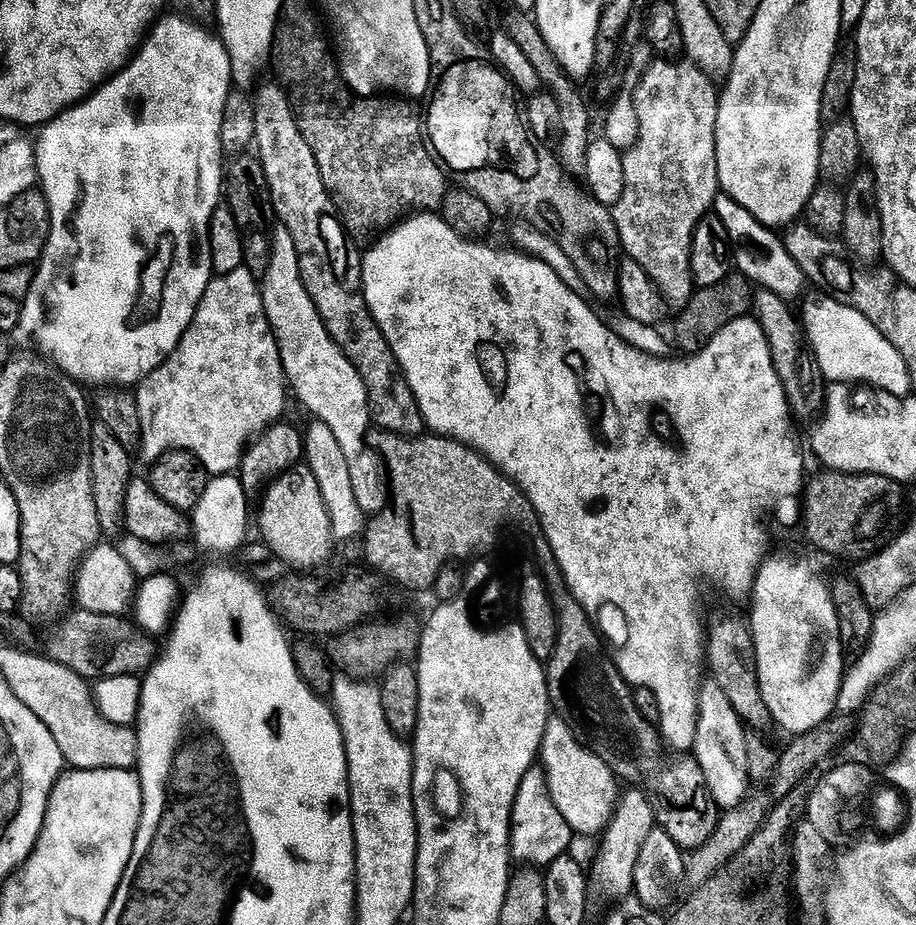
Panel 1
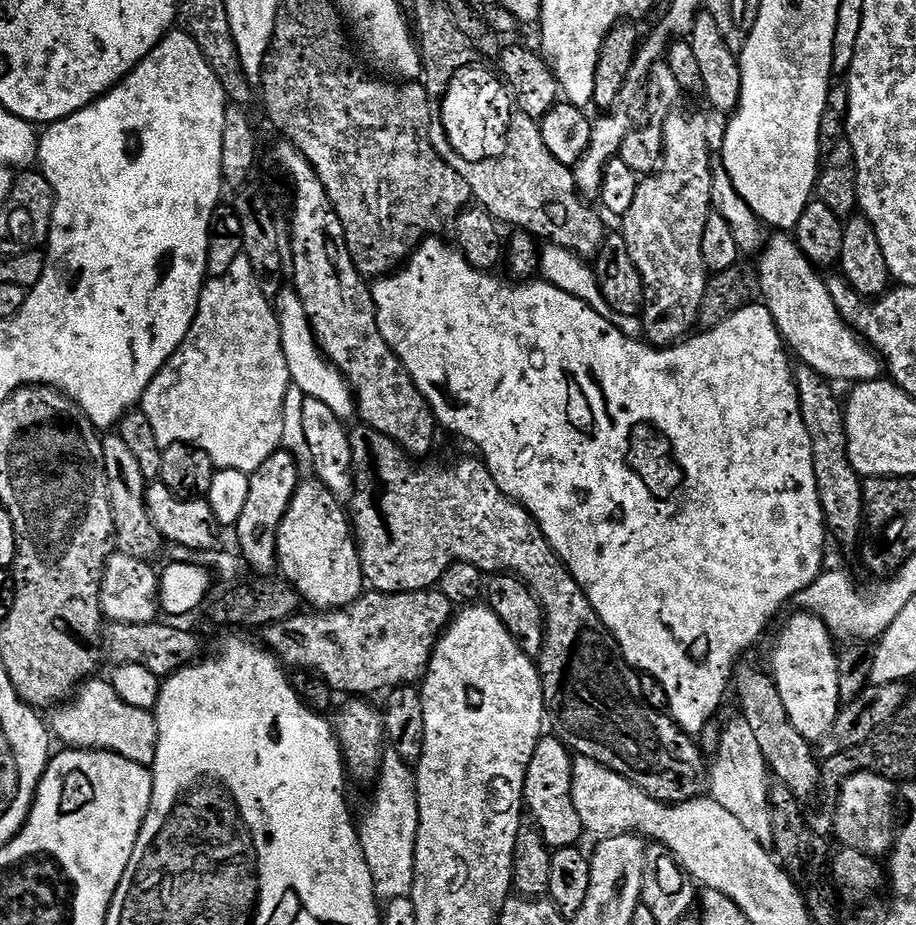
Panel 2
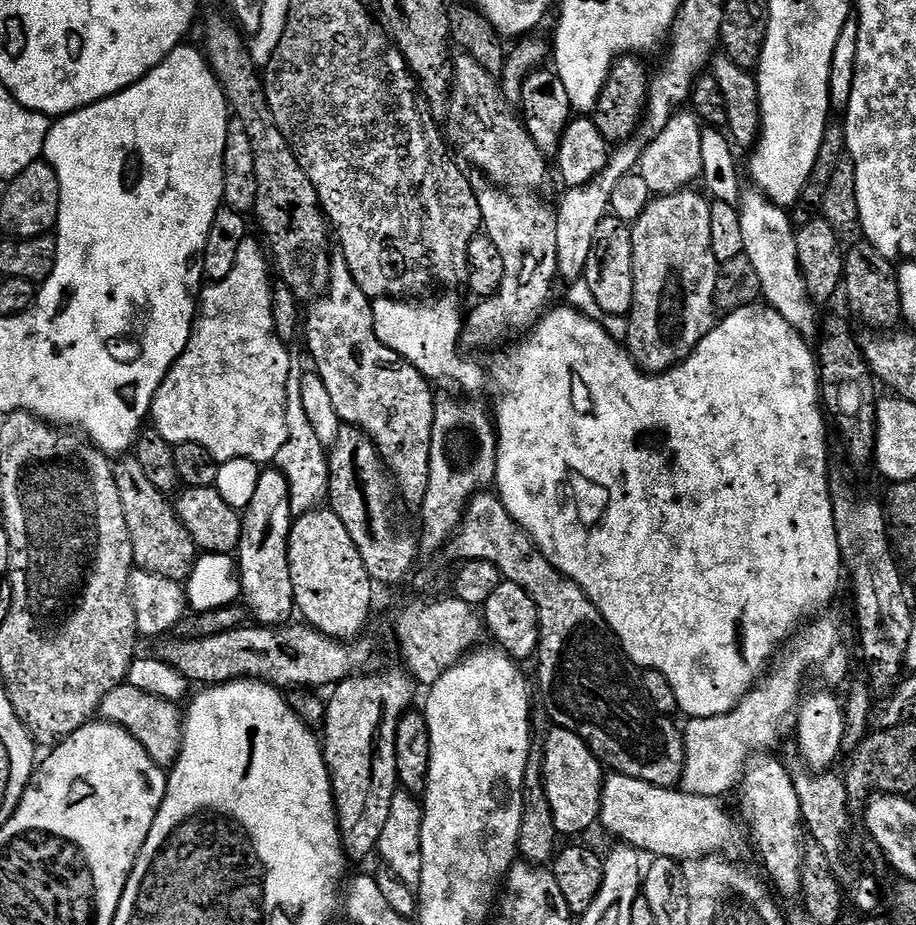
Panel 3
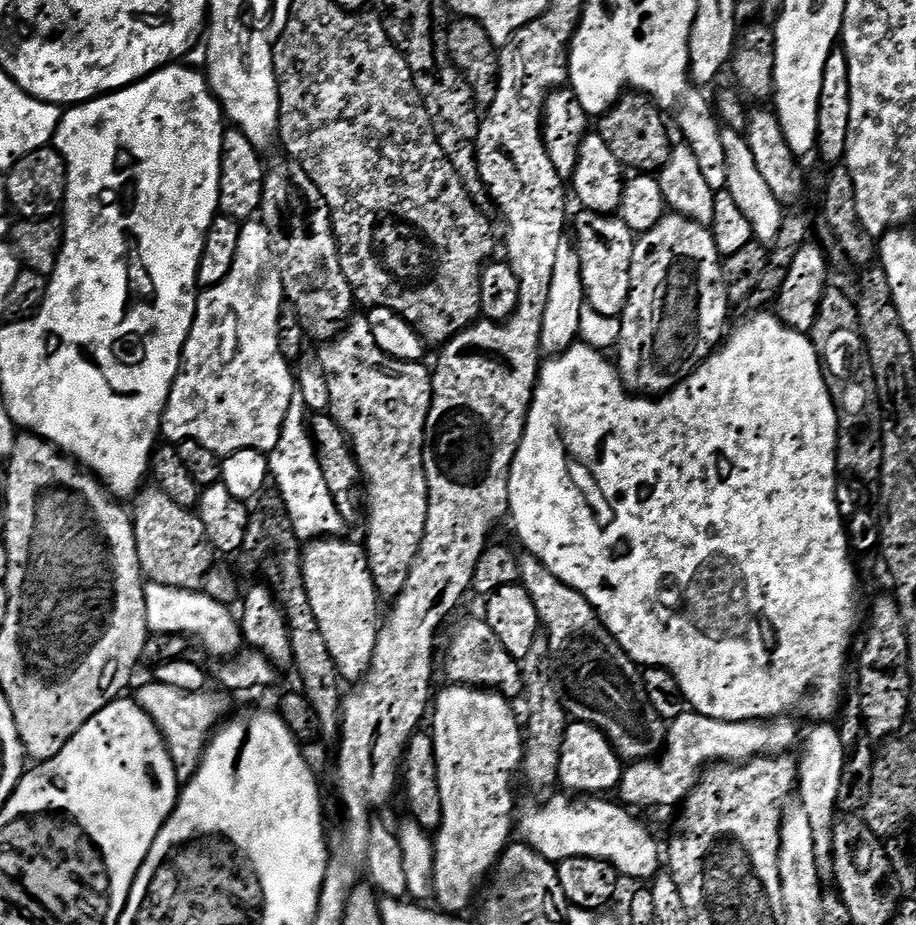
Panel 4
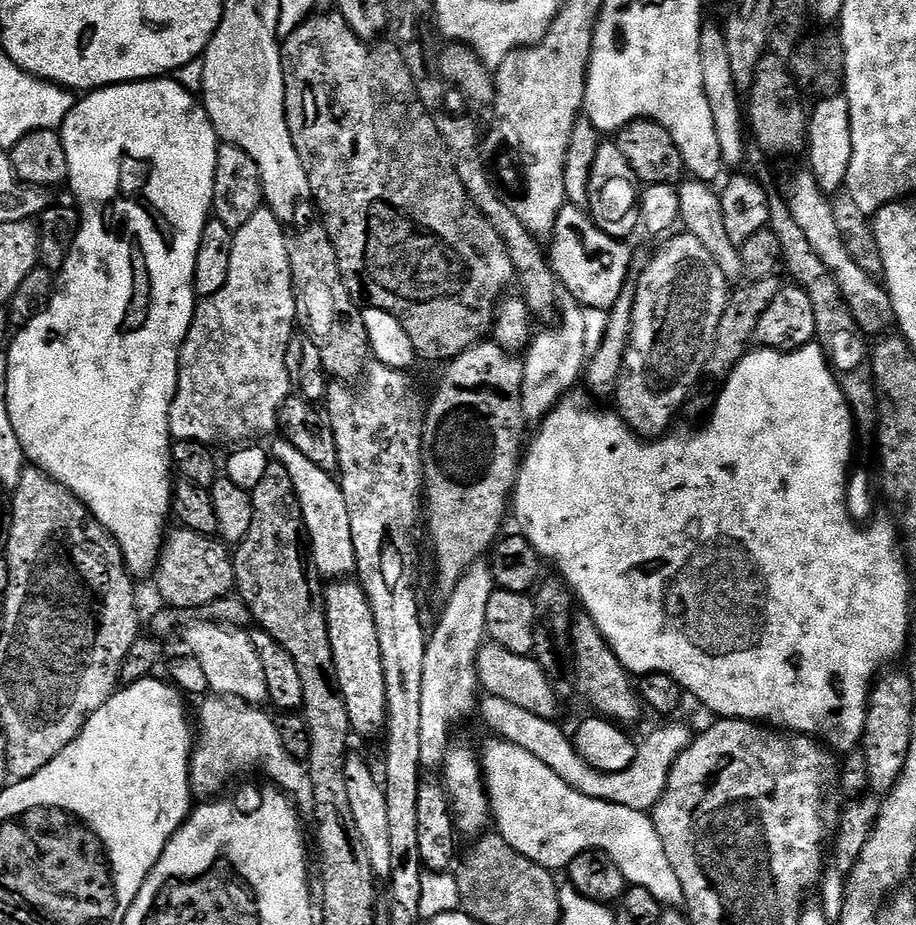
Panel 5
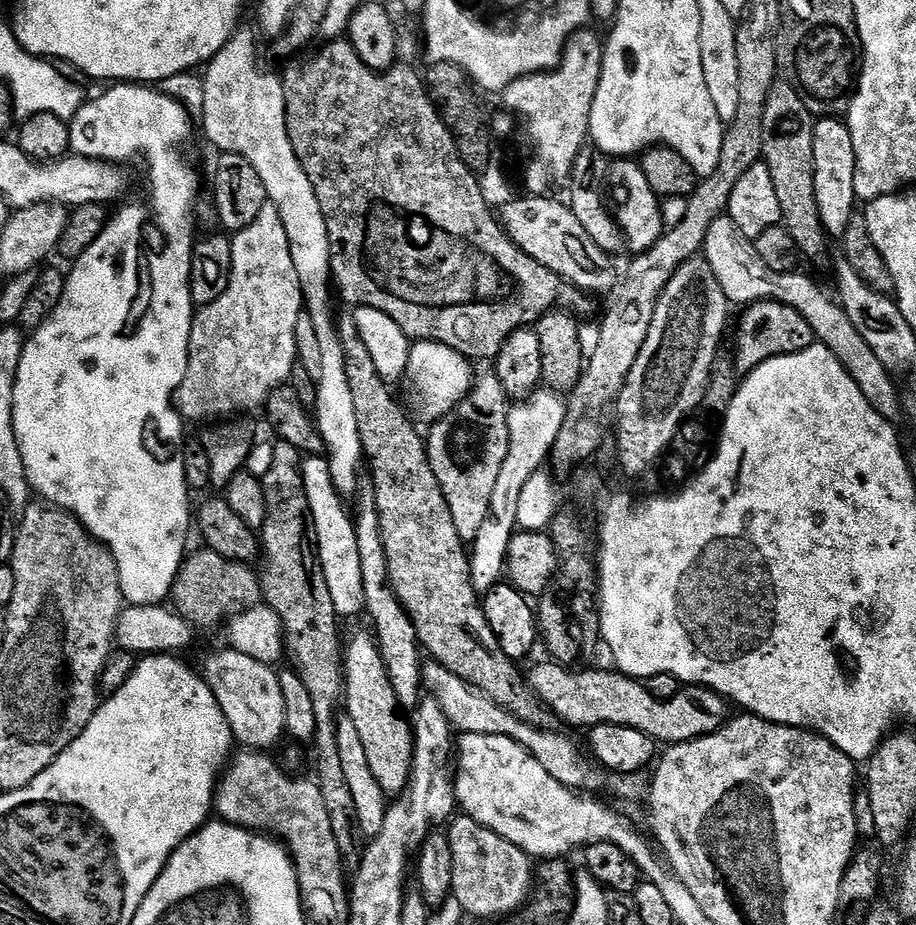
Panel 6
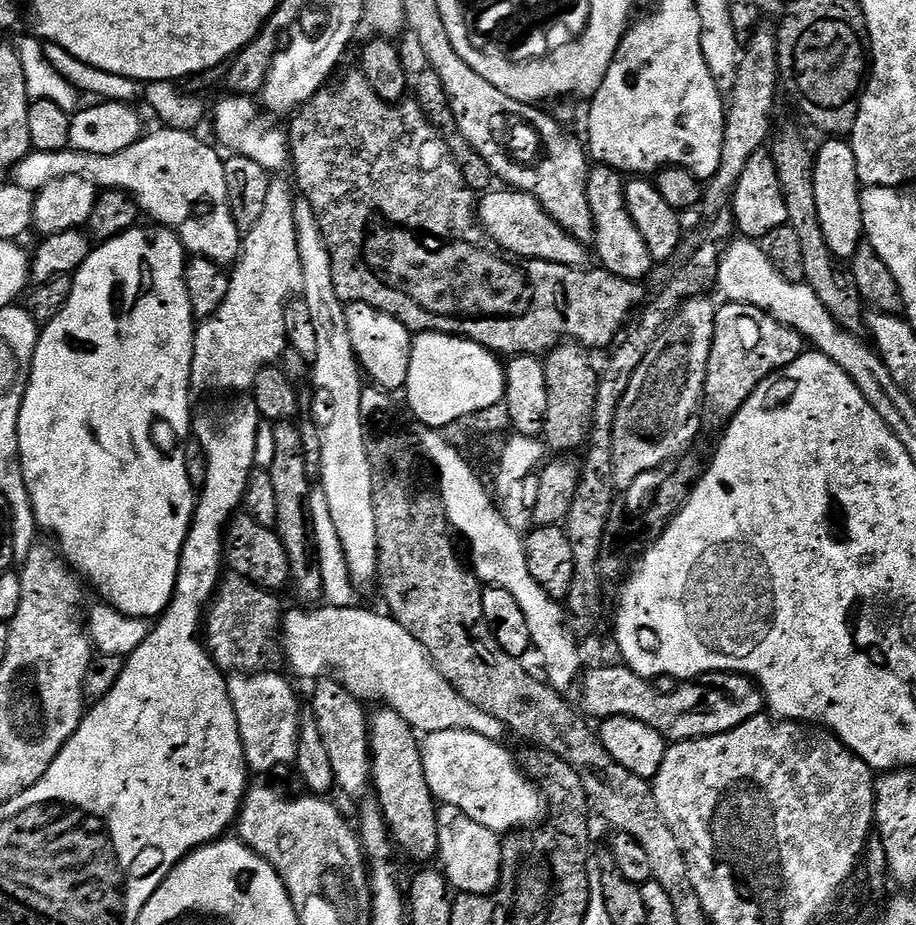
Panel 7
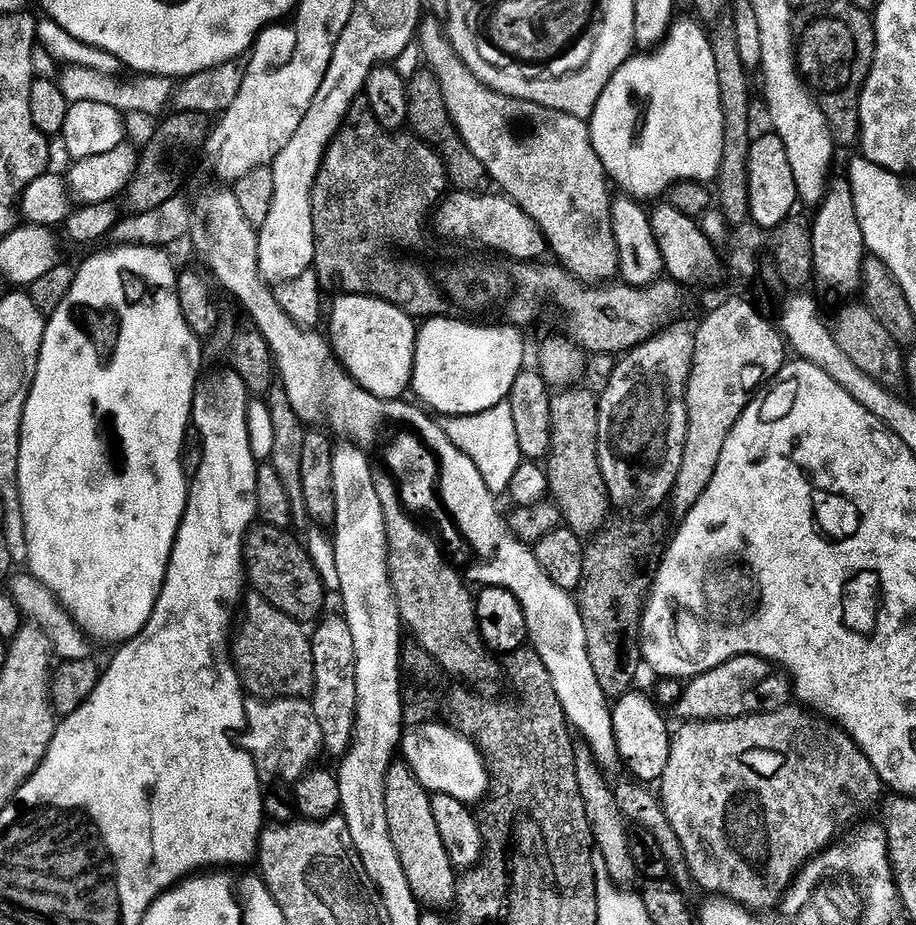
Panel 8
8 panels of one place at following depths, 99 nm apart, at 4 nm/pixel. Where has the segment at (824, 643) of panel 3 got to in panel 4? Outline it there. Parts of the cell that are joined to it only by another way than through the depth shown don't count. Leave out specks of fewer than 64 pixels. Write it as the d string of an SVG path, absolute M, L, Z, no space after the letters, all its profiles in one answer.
M687 710L668 724L668 739L662 751L650 760L638 760L629 763L623 769L619 781L619 799L625 805L638 804L642 808L653 804L656 808L668 808L671 804L679 805L692 792L692 788L709 766L717 762L743 762L754 760L757 756L774 756L788 754L796 744L796 724L792 718L773 718L771 720L743 720L742 722L726 722L706 718L701 712Z

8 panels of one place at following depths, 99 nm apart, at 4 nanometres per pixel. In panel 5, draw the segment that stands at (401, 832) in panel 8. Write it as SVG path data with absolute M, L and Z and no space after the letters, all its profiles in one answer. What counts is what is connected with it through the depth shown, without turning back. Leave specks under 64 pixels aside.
M342 578L325 587L324 609L327 632L334 655L334 666L346 701L352 732L357 736L381 735L387 723L385 674L382 671L382 654L379 649L378 630L370 611L369 600L359 581Z

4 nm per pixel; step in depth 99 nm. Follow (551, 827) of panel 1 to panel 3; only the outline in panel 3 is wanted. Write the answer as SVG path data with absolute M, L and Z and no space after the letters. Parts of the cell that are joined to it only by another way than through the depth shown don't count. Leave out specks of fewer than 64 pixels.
M551 727L550 732L543 741L543 783L545 786L545 794L550 808L552 810L555 827L560 836L572 836L568 838L576 838L576 836L588 829L593 825L596 826L600 817L600 802L603 784L606 779L606 770L582 738L578 737L576 732L568 731L568 729Z

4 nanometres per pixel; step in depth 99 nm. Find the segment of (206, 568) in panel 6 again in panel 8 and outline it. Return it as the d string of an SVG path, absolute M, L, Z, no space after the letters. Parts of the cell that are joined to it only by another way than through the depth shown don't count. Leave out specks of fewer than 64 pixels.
M249 591L243 604L244 621L230 640L230 659L239 683L256 698L311 697L316 675L312 642L309 633L304 633L305 625L270 606L256 592Z

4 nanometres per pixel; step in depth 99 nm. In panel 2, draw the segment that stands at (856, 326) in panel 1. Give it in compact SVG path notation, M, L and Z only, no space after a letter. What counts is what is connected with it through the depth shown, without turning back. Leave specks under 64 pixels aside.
M769 235L758 259L762 303L770 310L789 353L799 363L818 370L818 374L822 374L830 382L881 379L881 361L876 353L866 346L865 341L848 327L842 314L838 314L838 306L834 306L834 298L830 298L827 283L822 279L821 273L804 257L804 252L796 245L791 235Z

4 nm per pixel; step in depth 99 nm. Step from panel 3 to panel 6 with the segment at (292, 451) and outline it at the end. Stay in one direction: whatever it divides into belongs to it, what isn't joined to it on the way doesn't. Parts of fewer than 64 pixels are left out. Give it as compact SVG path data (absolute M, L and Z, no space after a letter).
M307 457L301 463L303 485L306 488L308 512L311 514L314 546L317 560L323 570L334 610L341 619L352 618L364 612L365 594L361 562L357 550L357 534L353 517L346 512L345 501L333 484L329 464L325 457Z

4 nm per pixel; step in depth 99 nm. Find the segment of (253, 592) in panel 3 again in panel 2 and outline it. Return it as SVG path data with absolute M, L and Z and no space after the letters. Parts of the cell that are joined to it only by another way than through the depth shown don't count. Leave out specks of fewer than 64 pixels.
M277 450L249 477L248 498L234 525L234 532L243 563L260 574L266 574L262 576L268 576L271 575L268 573L277 569L277 533L302 475L293 455L285 450Z

